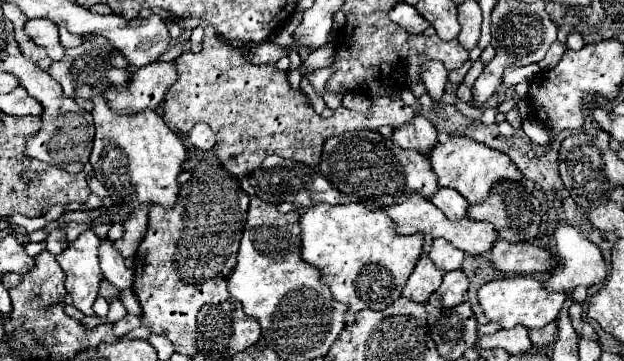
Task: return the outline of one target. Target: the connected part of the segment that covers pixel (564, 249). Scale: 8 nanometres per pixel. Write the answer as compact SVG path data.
M564 220L558 224L554 240L556 240L556 248L558 248L560 268L558 268L558 272L554 276L550 276L544 282L548 292L566 292L566 294L570 294L576 286L590 288L594 284L602 284L604 282L604 278L606 278L606 264L604 264L604 258L602 258L602 254L600 254L596 244L586 240L578 230L568 226Z

